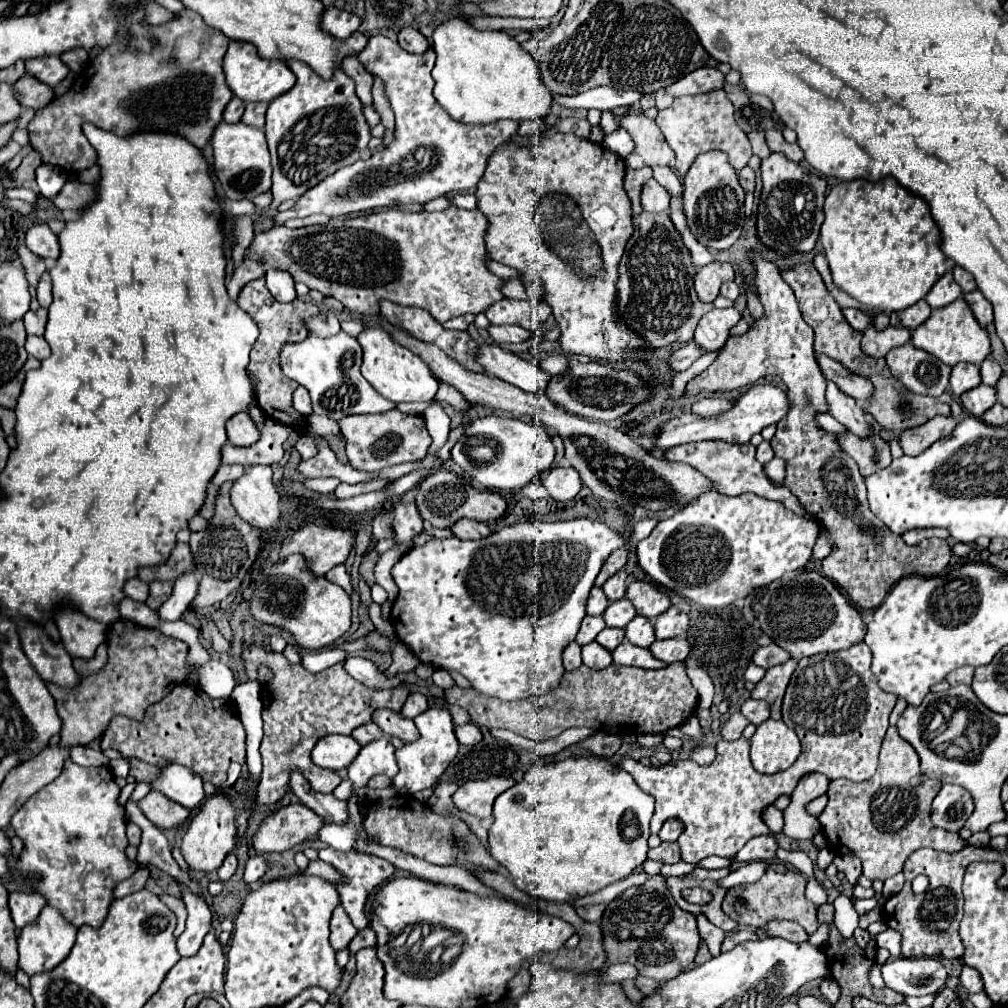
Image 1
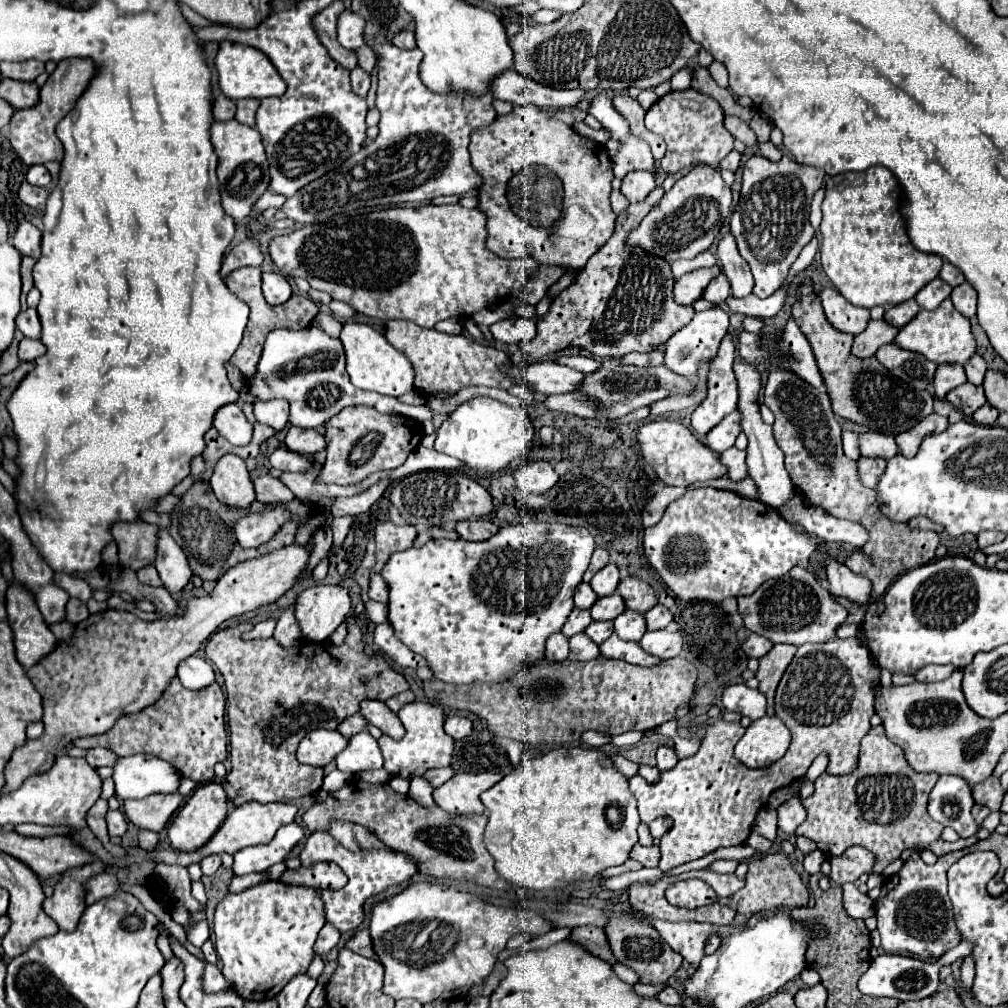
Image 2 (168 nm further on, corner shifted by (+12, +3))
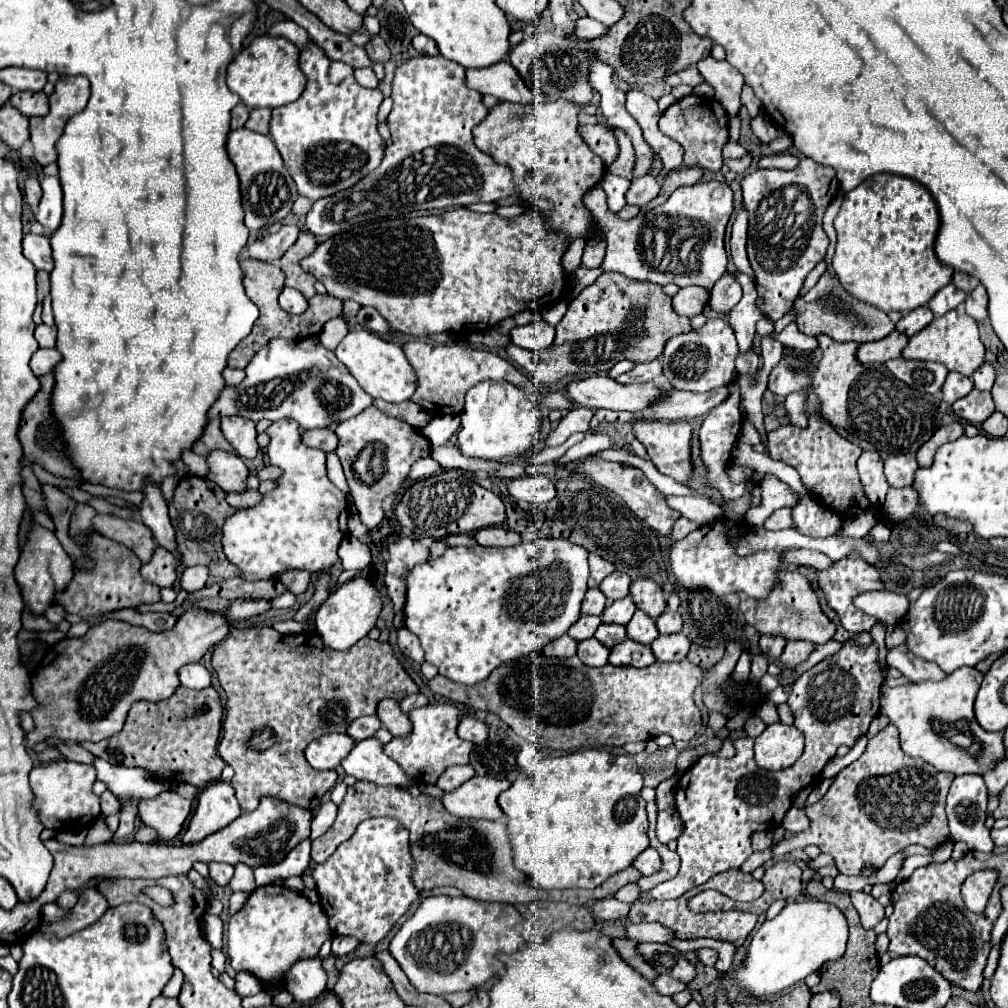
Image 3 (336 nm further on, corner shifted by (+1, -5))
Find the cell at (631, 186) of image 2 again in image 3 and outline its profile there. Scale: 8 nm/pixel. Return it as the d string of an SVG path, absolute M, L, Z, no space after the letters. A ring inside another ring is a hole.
M645 176L645 178L637 178L637 182L631 182L631 188L627 190L627 204L635 204L635 206L645 206L647 202L651 202L657 194L659 194L661 186L659 180L653 176Z

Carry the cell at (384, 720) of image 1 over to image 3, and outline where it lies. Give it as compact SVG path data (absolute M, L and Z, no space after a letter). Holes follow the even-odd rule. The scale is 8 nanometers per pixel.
M381 700L377 706L377 716L383 722L383 726L395 736L405 736L411 732L411 720L407 714L401 712L399 704L395 700Z

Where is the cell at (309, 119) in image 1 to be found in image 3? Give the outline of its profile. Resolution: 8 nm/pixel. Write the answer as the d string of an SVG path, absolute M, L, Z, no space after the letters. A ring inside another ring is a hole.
M309 42L305 48L299 50L299 66L307 78L305 92L295 102L273 110L269 136L273 138L285 162L287 172L295 180L299 196L317 200L353 186L365 174L373 172L379 166L383 158L383 150L385 150L385 142L377 132L377 110L379 110L379 104L383 102L383 94L379 92L379 88L369 90L359 86L351 66L329 60L325 52L313 42Z

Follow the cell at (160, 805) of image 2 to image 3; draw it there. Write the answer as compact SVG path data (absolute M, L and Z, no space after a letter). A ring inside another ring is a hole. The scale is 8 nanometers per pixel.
M165 792L149 802L139 802L139 818L145 826L153 828L161 840L171 842L183 828L191 812L191 800L177 792Z

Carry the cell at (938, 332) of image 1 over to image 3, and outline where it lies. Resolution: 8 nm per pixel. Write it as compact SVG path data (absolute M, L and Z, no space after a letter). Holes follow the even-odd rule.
M953 310L945 316L937 316L925 330L911 336L909 344L903 350L903 358L941 362L947 366L947 370L955 370L963 376L971 376L985 362L985 346L979 338L977 322L969 318L963 310Z

